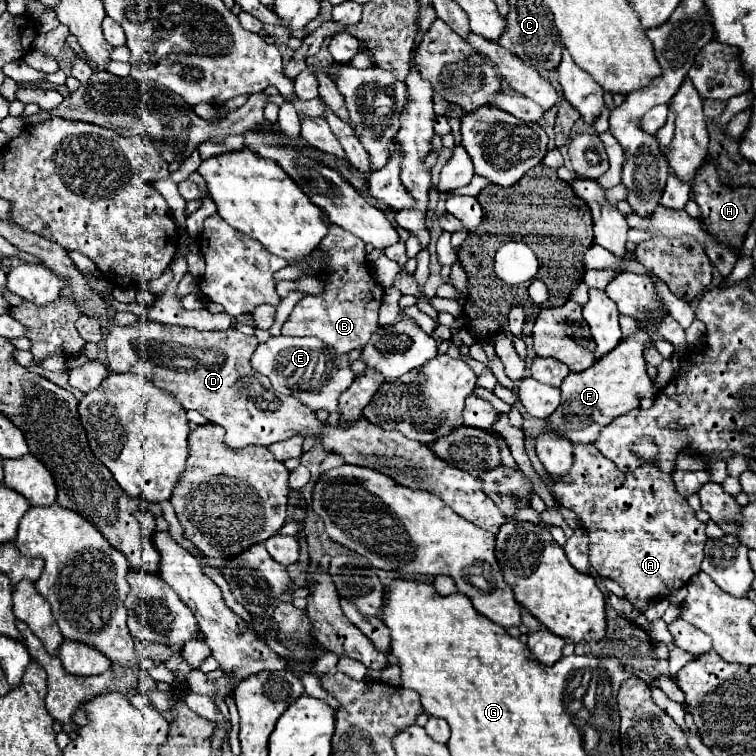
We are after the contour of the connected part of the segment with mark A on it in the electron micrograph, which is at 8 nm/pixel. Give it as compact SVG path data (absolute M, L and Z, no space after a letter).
M638 438L632 451L642 460L642 466L634 472L620 472L596 450L594 444L574 444L572 470L568 470L564 478L552 482L552 496L564 508L570 508L580 516L582 526L590 536L590 564L594 572L602 578L616 578L616 582L626 590L628 600L644 612L650 600L672 594L700 572L700 564L704 560L706 524L696 518L688 500L678 494L672 476L664 474L654 464L658 460L658 446L650 438Z

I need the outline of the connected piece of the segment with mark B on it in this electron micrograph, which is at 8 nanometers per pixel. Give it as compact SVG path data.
M328 222L328 234L322 240L320 248L314 250L314 256L328 254L326 268L320 272L326 276L322 282L326 292L318 296L306 294L290 312L288 320L282 326L284 336L316 336L336 354L348 354L354 348L362 348L370 336L378 330L378 310L382 304L384 290L372 278L364 242L354 234L348 234L336 224Z

